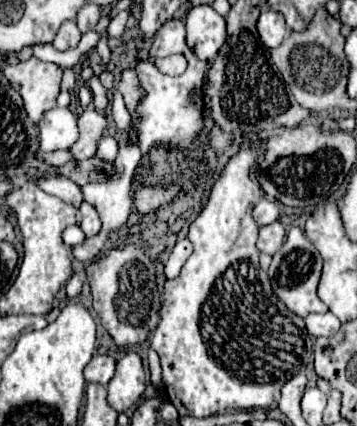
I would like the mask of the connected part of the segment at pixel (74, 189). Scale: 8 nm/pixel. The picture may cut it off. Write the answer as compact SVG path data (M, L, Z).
M56 175L56 177L48 177L48 179L34 179L40 183L40 187L50 193L50 195L56 195L60 199L64 199L66 203L72 203L74 207L80 207L82 203L82 191L80 187L70 181L68 177L62 177L62 175Z

